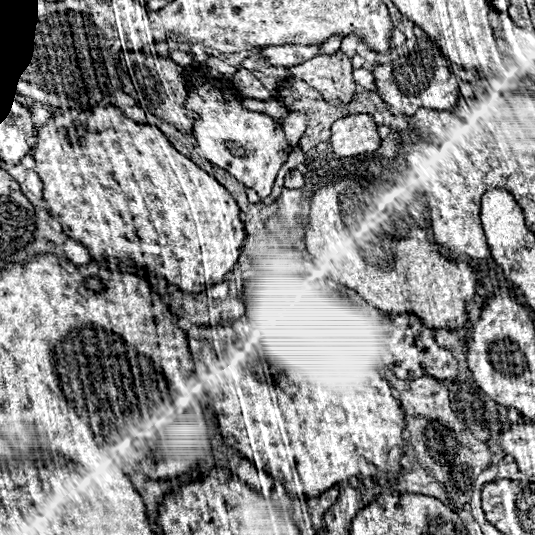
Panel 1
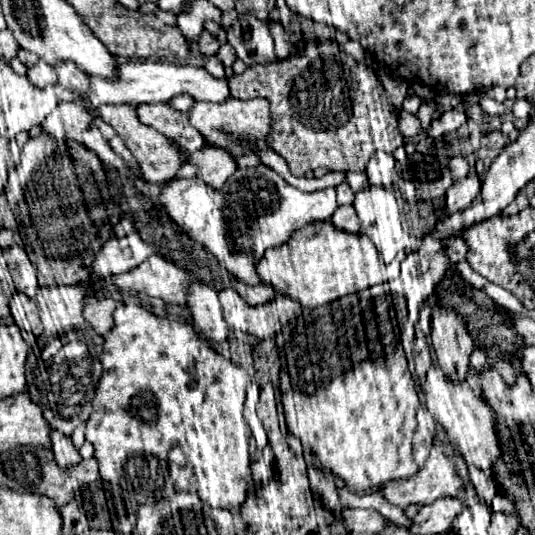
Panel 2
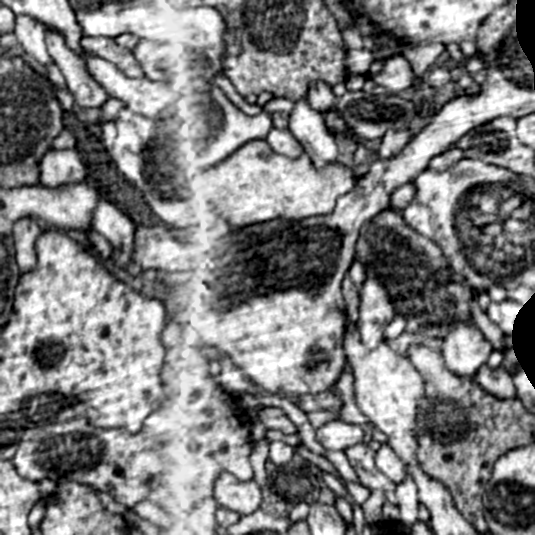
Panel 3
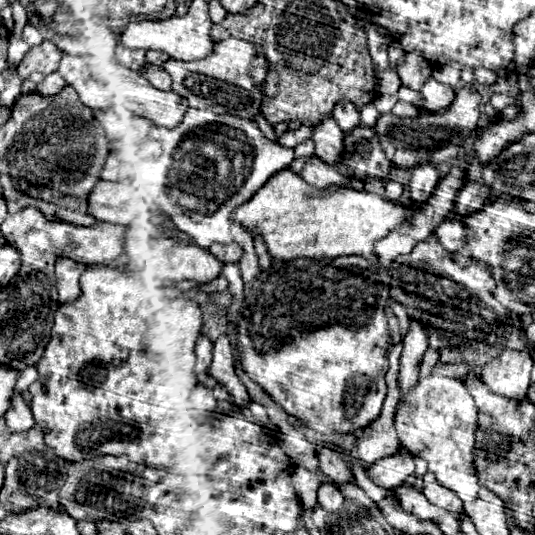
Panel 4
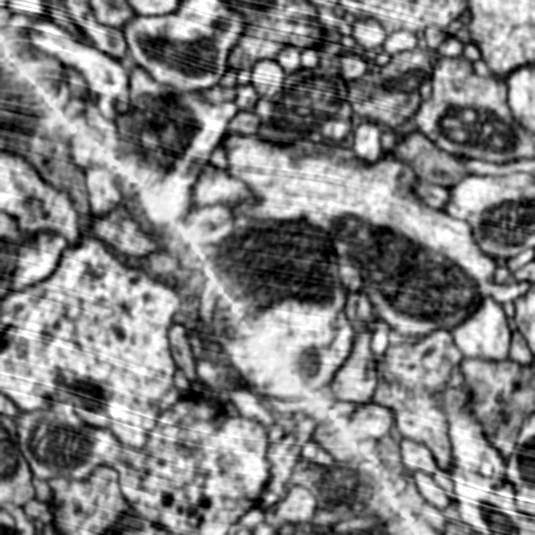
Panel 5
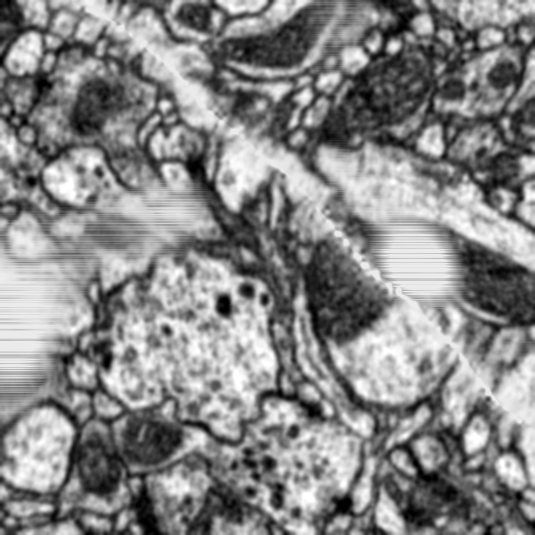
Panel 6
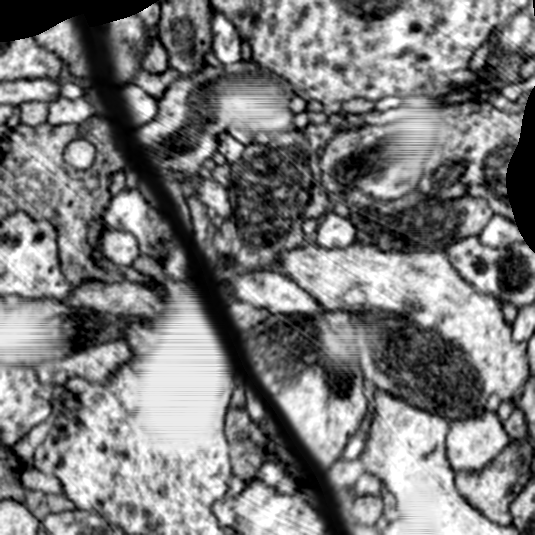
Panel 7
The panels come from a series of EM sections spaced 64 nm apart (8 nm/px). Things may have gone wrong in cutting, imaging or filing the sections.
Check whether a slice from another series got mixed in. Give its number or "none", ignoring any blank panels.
1

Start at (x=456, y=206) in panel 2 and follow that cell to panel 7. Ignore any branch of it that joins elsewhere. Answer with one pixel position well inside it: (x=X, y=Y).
(x=337, y=232)

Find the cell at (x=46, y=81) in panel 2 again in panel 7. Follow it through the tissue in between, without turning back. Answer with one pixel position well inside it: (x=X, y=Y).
(x=34, y=113)

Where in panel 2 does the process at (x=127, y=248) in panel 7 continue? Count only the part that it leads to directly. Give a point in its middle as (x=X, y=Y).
(x=207, y=312)

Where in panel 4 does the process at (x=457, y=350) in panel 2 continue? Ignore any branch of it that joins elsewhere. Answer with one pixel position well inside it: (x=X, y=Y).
(x=415, y=343)

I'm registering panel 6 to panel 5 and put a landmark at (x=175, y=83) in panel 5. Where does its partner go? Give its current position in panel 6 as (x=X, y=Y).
(x=258, y=75)

